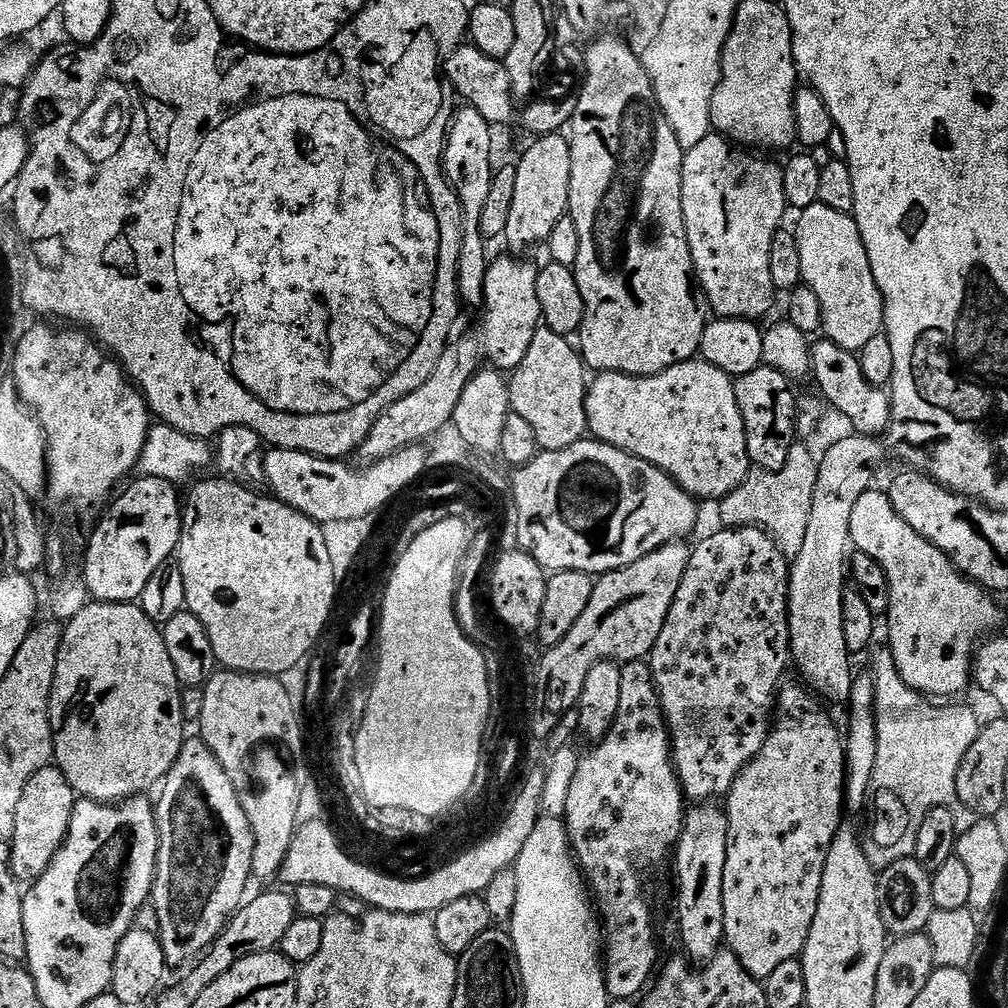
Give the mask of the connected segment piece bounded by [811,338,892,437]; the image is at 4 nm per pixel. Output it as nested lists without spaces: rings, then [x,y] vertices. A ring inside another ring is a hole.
[[[820,338],[812,344],[812,371],[820,392],[829,400],[835,411],[850,418],[853,429],[862,436],[879,437],[887,429],[892,418],[892,402],[889,393],[876,388],[862,374],[859,359],[853,353],[842,350],[827,338]]]

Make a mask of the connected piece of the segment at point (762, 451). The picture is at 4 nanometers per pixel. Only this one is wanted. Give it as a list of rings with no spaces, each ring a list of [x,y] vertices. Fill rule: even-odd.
[[[767,366],[750,370],[750,374],[745,376],[735,377],[734,383],[738,410],[742,414],[742,422],[746,430],[749,461],[755,467],[765,468],[771,472],[782,470],[782,466],[786,466],[786,458],[790,458],[793,444],[798,440],[796,396],[792,393],[793,385],[787,376]]]

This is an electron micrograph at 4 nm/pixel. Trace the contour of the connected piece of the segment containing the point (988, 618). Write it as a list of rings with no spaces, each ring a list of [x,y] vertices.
[[[876,491],[854,502],[850,544],[855,551],[870,554],[886,570],[886,582],[890,582],[887,647],[906,686],[929,698],[959,697],[956,695],[966,691],[968,684],[970,688],[978,641],[996,630],[991,628],[999,626],[1000,612],[985,589],[958,571],[950,557],[922,538],[914,526],[902,522],[887,491]]]

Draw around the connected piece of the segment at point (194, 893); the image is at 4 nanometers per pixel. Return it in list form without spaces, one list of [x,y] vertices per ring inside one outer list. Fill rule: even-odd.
[[[185,739],[174,766],[170,766],[167,776],[159,785],[160,801],[157,799],[154,804],[158,854],[150,908],[156,911],[155,927],[158,929],[164,962],[168,966],[184,964],[192,959],[195,961],[201,953],[211,948],[236,909],[241,907],[248,880],[253,879],[254,836],[234,782],[230,782],[226,770],[222,770],[222,762],[218,762],[203,739],[195,739]]]

